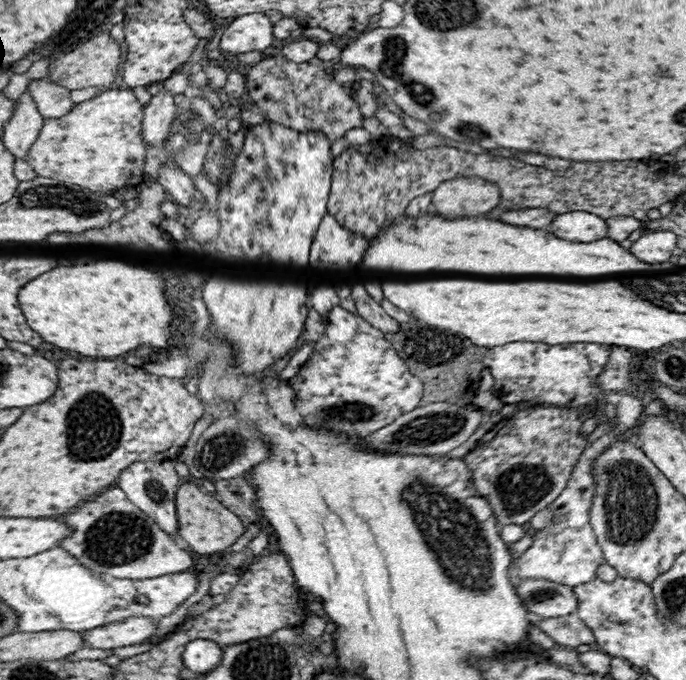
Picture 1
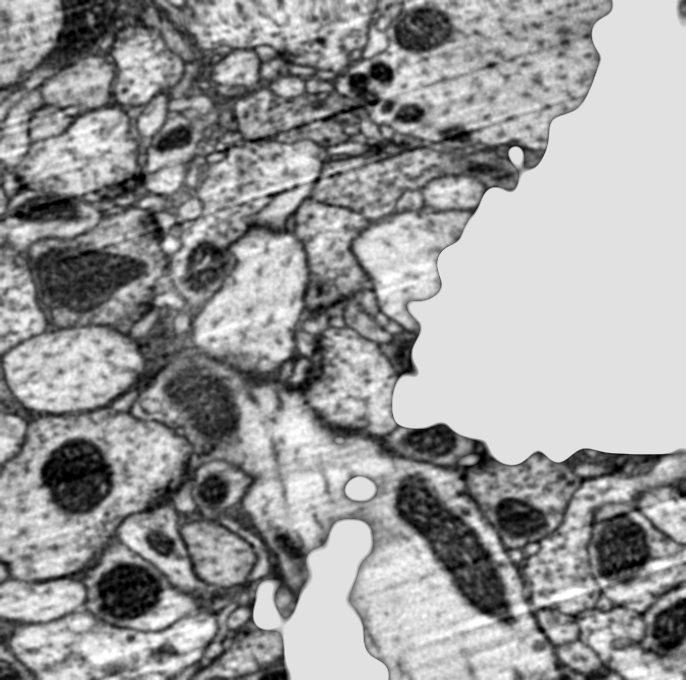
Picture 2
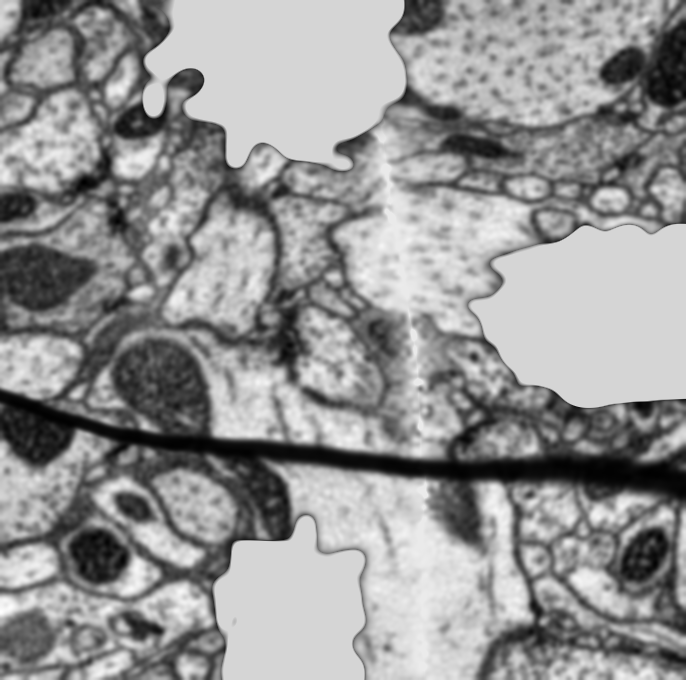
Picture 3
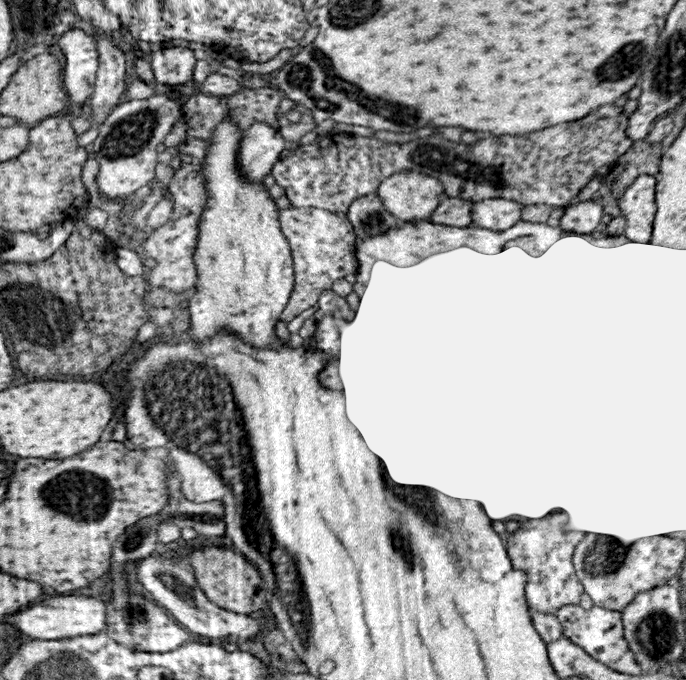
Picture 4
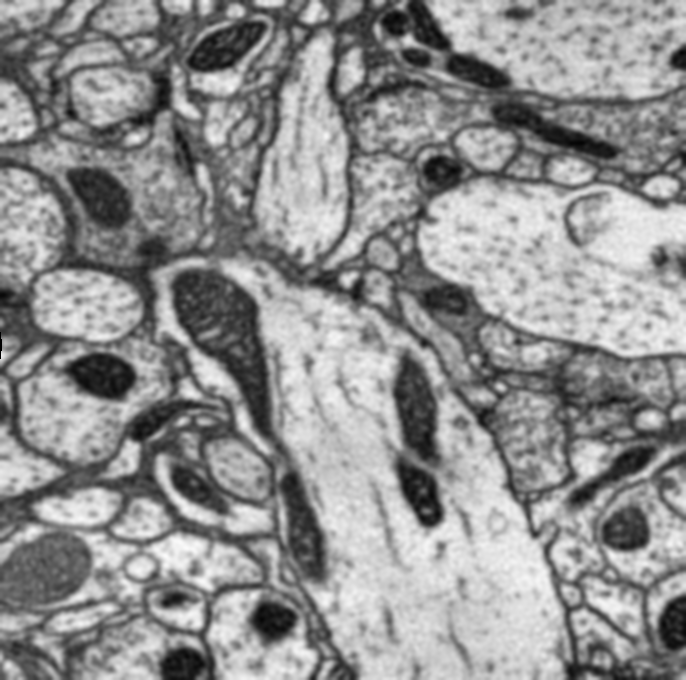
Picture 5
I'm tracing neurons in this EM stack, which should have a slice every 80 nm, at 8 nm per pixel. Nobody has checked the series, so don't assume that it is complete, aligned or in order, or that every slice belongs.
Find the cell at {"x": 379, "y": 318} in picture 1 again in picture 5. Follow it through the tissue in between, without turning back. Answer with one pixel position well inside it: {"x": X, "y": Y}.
{"x": 378, "y": 252}

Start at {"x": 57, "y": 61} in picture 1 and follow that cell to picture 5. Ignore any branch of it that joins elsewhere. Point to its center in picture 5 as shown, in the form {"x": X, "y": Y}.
{"x": 134, "y": 12}

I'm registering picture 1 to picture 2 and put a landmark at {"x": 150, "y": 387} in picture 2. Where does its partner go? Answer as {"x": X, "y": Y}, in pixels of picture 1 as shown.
{"x": 164, "y": 344}

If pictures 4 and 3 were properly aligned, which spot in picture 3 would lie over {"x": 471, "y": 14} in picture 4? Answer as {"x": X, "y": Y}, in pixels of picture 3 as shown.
{"x": 510, "y": 23}

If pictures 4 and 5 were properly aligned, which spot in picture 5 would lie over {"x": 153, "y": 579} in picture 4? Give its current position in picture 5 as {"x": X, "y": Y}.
{"x": 161, "y": 464}

